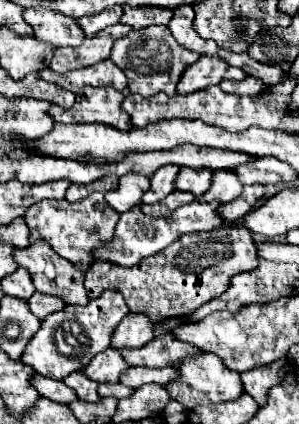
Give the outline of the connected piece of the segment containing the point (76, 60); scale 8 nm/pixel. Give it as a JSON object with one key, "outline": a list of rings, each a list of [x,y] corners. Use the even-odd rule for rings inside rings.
{"outline":[[[118,23],[112,27],[102,29],[98,35],[84,39],[84,43],[80,47],[58,47],[50,69],[54,69],[56,73],[68,73],[74,69],[82,69],[82,67],[90,67],[94,63],[100,63],[102,59],[110,57],[110,49],[114,45],[116,39],[120,39],[122,35],[128,35],[130,27]]]}

